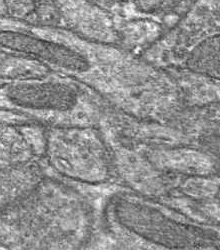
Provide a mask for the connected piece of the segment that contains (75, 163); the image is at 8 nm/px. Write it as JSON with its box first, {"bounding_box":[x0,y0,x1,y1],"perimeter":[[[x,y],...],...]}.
{"bounding_box":[44,126,111,183],"perimeter":[[[44,126],[46,157],[61,174],[88,183],[104,182],[111,179],[111,169],[104,144],[96,128]]]}

